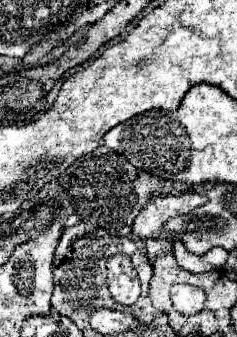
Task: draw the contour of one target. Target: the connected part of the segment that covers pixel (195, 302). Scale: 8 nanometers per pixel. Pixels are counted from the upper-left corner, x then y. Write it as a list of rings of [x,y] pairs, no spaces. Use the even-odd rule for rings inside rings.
[[[174,284],[172,286],[172,304],[184,316],[192,316],[192,314],[200,312],[204,306],[204,300],[206,300],[204,290],[196,288],[192,284]]]

